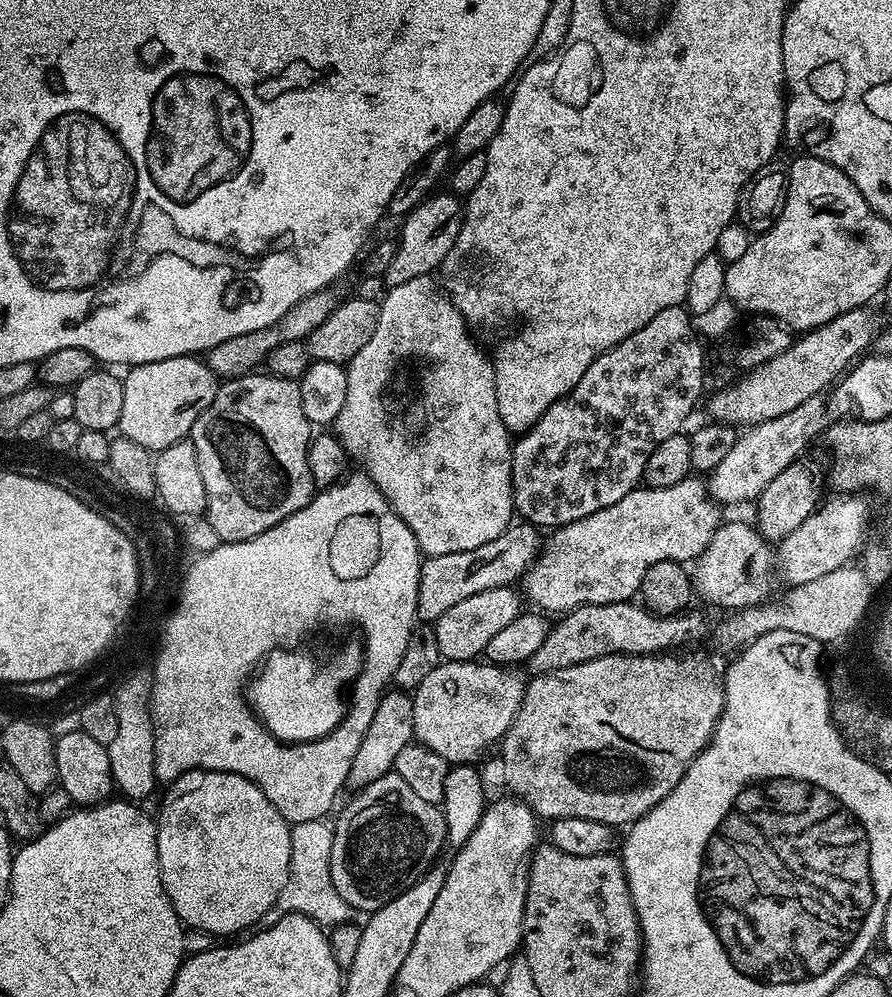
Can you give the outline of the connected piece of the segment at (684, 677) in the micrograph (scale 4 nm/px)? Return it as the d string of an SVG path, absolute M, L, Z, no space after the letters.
M649 654L646 656L603 656L594 658L590 662L582 662L578 666L566 666L562 670L541 672L533 675L524 685L524 697L520 702L520 709L512 719L502 741L504 748L504 780L513 797L519 798L532 807L537 817L544 818L594 818L594 822L606 822L613 826L631 826L641 820L644 815L682 778L692 760L712 738L718 718L724 709L724 685L719 671L712 669L708 660L699 660L696 656L670 656L672 654Z

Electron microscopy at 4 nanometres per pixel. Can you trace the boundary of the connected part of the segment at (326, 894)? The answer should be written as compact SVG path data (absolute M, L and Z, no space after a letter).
M321 818L291 825L288 881L278 894L274 906L264 915L265 925L276 924L283 916L298 912L321 926L335 926L349 919L350 907L331 882L331 842L333 825Z

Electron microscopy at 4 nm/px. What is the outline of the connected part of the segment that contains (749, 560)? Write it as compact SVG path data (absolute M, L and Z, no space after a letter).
M721 523L716 533L710 538L700 555L696 557L690 568L692 590L708 604L717 604L724 610L746 608L757 603L756 584L752 576L760 576L768 564L769 545L764 538L748 524Z

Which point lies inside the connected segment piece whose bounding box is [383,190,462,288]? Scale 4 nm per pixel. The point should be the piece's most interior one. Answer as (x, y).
(429, 230)

